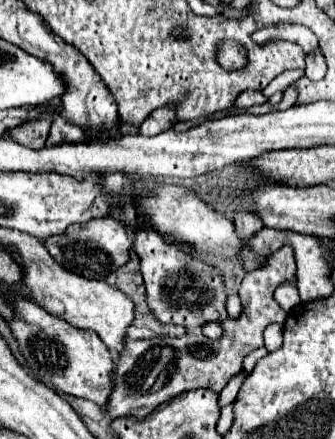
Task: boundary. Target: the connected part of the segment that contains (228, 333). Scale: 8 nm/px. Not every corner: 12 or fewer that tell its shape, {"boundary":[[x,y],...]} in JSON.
{"boundary":[[283,245],[239,289],[223,335],[125,339],[103,413],[145,417],[191,389],[219,393],[285,323]]}

